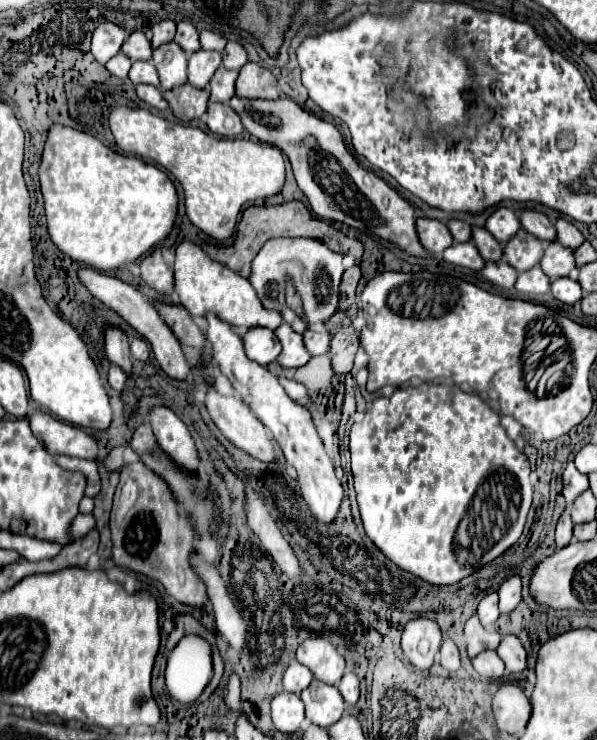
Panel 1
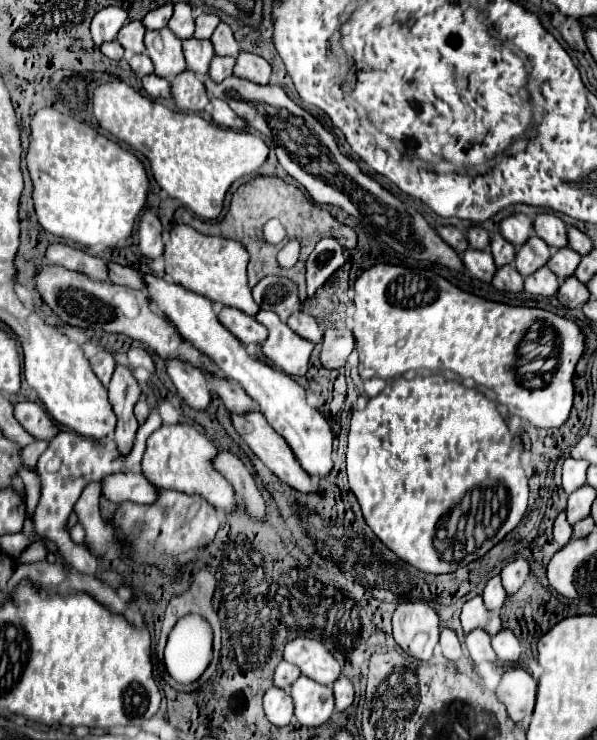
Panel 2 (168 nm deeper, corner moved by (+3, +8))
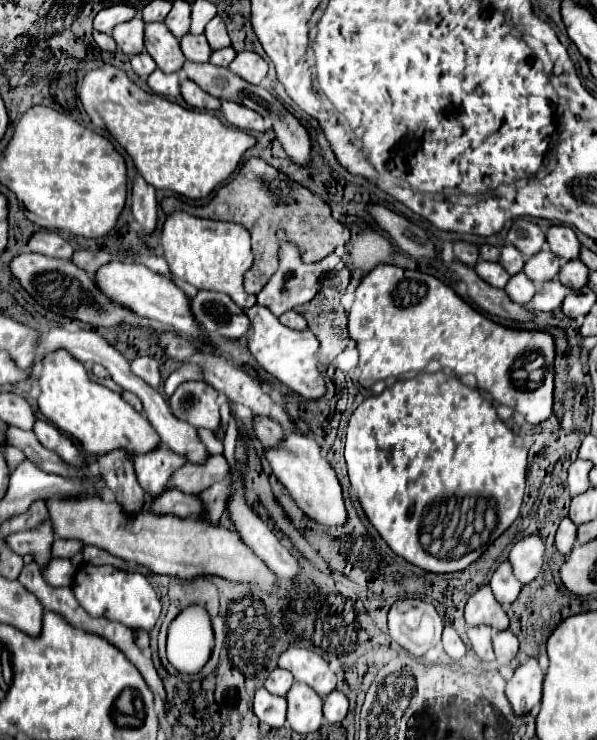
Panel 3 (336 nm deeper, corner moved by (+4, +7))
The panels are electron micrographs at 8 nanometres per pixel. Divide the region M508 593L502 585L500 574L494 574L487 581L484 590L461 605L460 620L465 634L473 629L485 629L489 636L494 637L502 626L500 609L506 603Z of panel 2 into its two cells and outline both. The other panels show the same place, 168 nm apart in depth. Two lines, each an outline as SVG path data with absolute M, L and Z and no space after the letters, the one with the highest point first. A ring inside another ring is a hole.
M494 574L494 577L490 577L481 594L484 605L489 611L500 612L508 597L508 593L506 593L504 585L502 585L500 574Z
M481 593L468 598L461 605L460 620L465 634L469 634L473 629L481 628L485 629L489 636L494 637L503 629L500 612L489 611L484 605Z

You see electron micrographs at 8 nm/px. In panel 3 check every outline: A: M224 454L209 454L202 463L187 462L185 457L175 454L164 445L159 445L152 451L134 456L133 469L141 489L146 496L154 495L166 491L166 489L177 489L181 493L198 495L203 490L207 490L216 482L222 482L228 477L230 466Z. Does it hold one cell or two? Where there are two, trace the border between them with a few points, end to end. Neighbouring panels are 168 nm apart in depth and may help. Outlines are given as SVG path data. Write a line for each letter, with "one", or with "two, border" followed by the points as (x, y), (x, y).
A: two, border (187, 463), (184, 463), (168, 480), (169, 488)

